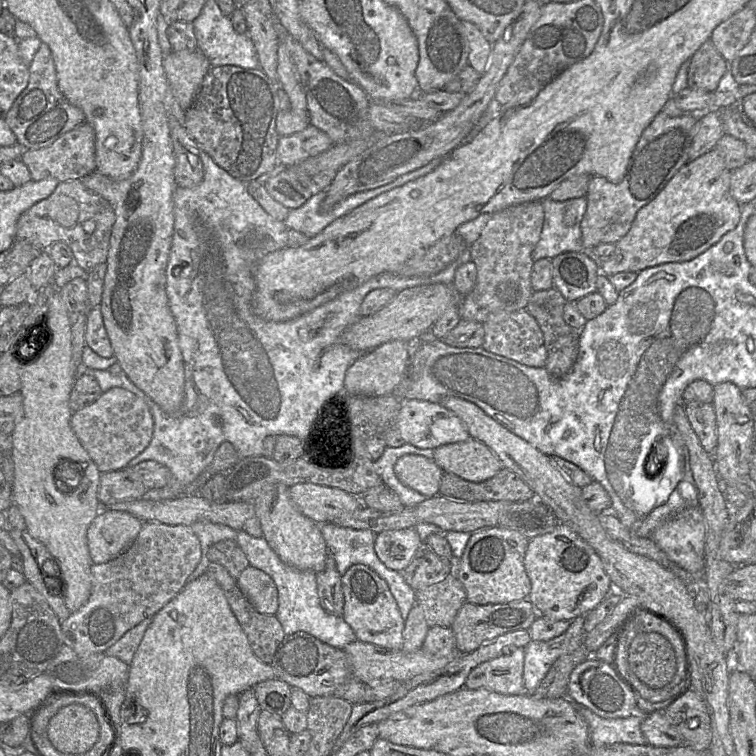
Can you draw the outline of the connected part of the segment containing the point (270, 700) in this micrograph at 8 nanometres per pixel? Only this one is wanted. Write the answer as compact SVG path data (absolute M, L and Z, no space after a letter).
M281 679L260 682L253 691L261 711L282 716L291 707L292 687Z

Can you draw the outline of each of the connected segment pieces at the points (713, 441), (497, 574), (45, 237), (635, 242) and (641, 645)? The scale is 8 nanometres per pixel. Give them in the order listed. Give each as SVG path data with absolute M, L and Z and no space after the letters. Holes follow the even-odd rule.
M688 403L684 405L686 416L698 436L704 450L713 454L717 447L716 415L712 404Z
M495 526L471 533L462 556L454 560L454 575L466 591L466 602L475 605L507 604L525 600L531 590L524 568L528 539L519 532Z
M80 179L60 182L46 199L34 204L21 214L17 221L16 239L25 240L47 251L55 242L67 244L74 255L74 262L87 273L101 263L106 263L115 213L111 204L102 196L88 190ZM92 220L95 230L87 233L83 222Z
M712 149L695 160L689 161L669 180L661 192L647 205L643 206L636 214L631 228L625 236L615 243L615 250L607 258L602 259L601 272L605 276L612 276L620 272L640 272L643 269L661 265L664 263L685 262L694 259L712 245L717 243L724 234L733 230L741 216L741 205L730 194L730 174L731 170L726 166L723 157L716 149Z
M656 632L635 635L628 648L627 662L633 674L653 689L667 685L676 669L671 644Z

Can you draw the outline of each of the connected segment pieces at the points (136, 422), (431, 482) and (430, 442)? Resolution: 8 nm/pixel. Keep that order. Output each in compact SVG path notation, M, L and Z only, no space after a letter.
M113 387L92 404L73 412L71 428L98 470L105 473L127 468L129 462L148 447L153 437L154 419L148 405L140 397L124 388Z
M417 454L404 455L396 461L394 472L400 482L425 497L439 494L444 471L431 458Z
M406 400L402 402L395 428L406 444L420 449L436 449L439 446L465 441L469 433L463 422L450 410L441 405L423 400Z

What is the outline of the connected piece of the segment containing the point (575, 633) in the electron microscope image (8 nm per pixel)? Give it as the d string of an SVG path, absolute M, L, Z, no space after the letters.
M584 616L569 622L567 630L548 641L530 641L524 647L523 682L528 693L543 680L552 664L562 655L583 646Z

